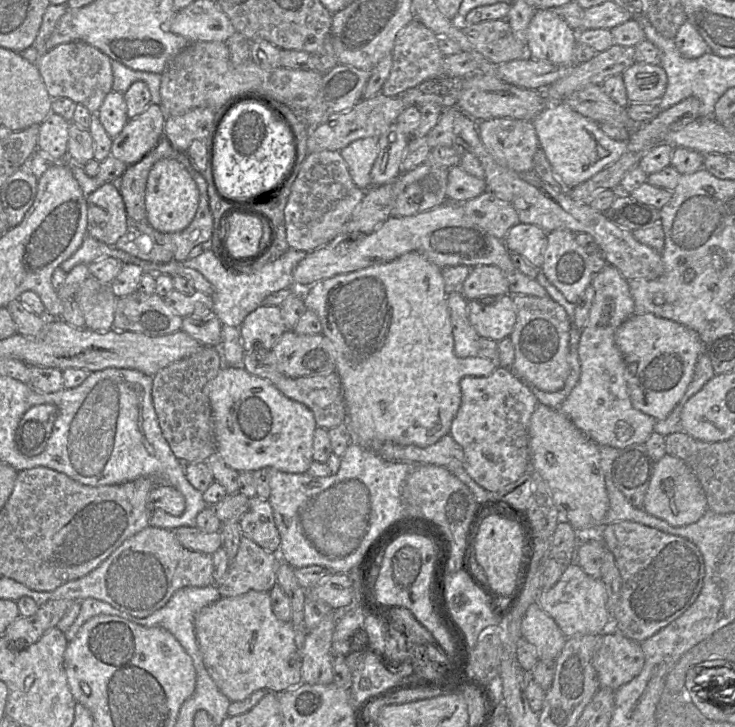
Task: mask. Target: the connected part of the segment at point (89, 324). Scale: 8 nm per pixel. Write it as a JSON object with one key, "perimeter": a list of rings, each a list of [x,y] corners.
{"perimeter":[[[92,275],[81,284],[74,297],[85,318],[85,327],[98,332],[107,332],[113,329],[118,299],[110,284],[102,283]]]}

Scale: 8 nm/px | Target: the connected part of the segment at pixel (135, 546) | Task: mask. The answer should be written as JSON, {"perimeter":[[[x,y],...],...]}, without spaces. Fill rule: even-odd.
{"perimeter":[[[148,526],[125,540],[105,561],[82,578],[50,593],[50,600],[81,602],[93,598],[137,618],[146,618],[184,587],[214,585],[212,554],[191,551],[177,540],[174,530]]]}

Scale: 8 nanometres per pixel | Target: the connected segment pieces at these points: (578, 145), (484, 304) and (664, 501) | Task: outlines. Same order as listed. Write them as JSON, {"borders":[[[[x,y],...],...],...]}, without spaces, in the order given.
{"borders":[[[[563,102],[550,104],[533,120],[540,148],[547,157],[555,175],[567,188],[574,188],[590,179],[608,165],[616,162],[626,151],[627,141],[616,141],[607,136],[600,125],[573,110]]],[[[511,294],[495,300],[490,296],[468,300],[468,318],[471,325],[483,338],[500,340],[509,337],[517,319],[517,310]]],[[[666,453],[654,463],[643,508],[647,513],[672,526],[687,526],[697,522],[709,509],[709,506],[705,492],[694,471],[682,459]]]]}

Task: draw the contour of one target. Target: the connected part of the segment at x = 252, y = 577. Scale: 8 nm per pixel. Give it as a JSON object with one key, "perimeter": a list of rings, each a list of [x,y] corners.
{"perimeter":[[[242,536],[237,555],[225,580],[218,586],[221,597],[235,597],[249,591],[270,592],[277,584],[277,553],[269,553]]]}

